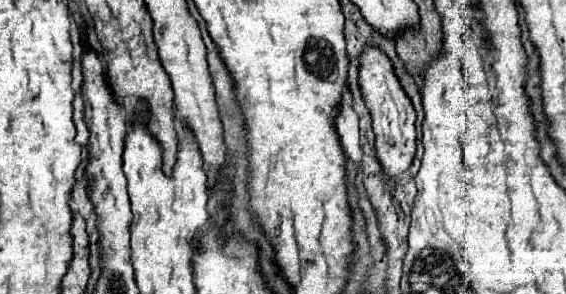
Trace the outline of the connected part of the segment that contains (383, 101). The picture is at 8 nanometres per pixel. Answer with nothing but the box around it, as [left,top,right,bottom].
[359,43,415,177]

